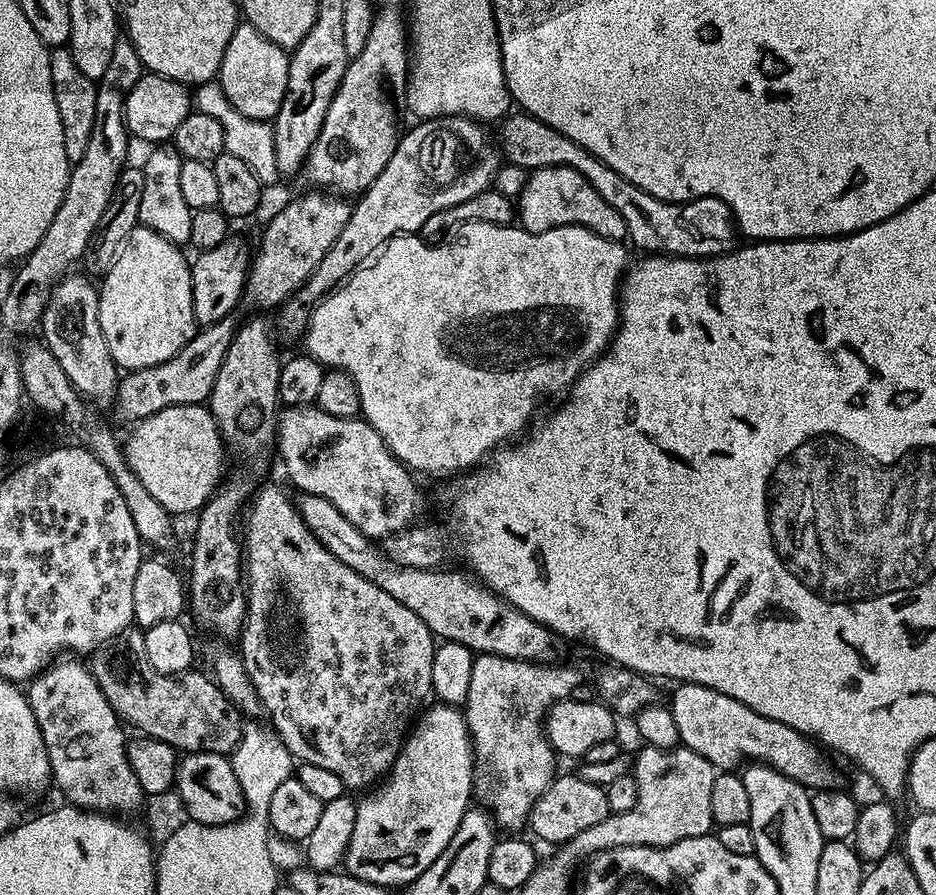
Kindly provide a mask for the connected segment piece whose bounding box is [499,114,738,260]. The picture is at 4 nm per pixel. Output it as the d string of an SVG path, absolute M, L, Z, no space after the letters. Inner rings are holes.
M509 115L499 125L500 144L504 147L503 155L507 163L517 164L519 168L529 170L546 166L566 166L578 170L578 174L582 174L582 178L586 178L586 182L590 182L590 186L594 186L594 190L602 194L604 201L614 206L618 214L622 214L628 231L627 239L633 240L638 247L645 248L643 250L645 253L706 260L713 256L723 256L737 247L736 222L723 207L716 206L713 212L703 212L700 206L685 207L684 204L671 204L669 200L654 198L654 194L646 194L646 190L622 178L618 170L610 170L606 162L602 162L594 154L566 138L566 134L546 126L546 122L533 116L516 115L520 116Z

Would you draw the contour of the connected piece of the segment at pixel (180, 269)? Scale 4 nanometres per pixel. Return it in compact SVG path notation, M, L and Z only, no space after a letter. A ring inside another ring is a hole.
M138 226L120 249L114 266L104 273L99 281L98 318L102 334L106 338L106 346L114 358L117 369L131 370L158 366L174 358L174 354L178 354L178 350L182 350L182 346L186 346L186 342L196 335L198 325L192 301L192 270L189 257L184 257L180 252L183 251L166 238L162 238L162 234Z

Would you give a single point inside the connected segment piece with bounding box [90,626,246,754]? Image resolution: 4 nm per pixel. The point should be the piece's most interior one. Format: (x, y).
(190, 713)

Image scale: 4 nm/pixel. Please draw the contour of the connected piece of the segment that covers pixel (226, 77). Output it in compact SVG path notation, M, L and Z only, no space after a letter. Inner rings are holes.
M239 23L223 54L218 83L228 101L240 113L255 120L275 119L285 97L286 84L289 82L289 55L285 49L270 42L259 34L252 24Z

